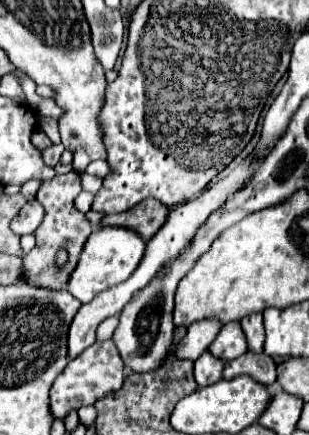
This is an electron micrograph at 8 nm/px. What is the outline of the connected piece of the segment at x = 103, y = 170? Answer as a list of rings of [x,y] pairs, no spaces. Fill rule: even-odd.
[[[97,159],[97,161],[93,161],[85,171],[87,171],[87,173],[91,173],[91,175],[97,175],[99,179],[105,179],[105,177],[109,175],[109,171],[111,171],[111,169],[109,169],[109,163],[107,163],[105,159],[101,159],[101,161]]]

